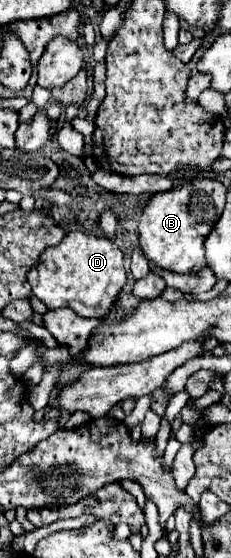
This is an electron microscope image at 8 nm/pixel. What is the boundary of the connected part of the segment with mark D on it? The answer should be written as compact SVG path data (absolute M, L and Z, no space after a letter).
M71 231L63 237L63 241L55 247L49 247L49 251L45 251L37 263L37 267L33 267L27 273L27 281L33 287L33 295L37 299L41 299L49 309L57 309L57 307L69 307L73 309L77 315L81 317L95 317L95 319L105 319L119 295L119 291L123 289L125 281L127 281L127 273L123 267L123 253L121 249L107 237L95 237L91 233L81 233L81 231Z

